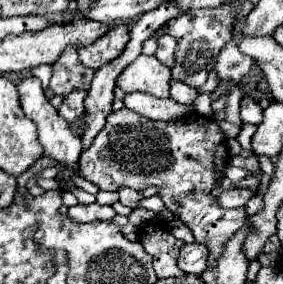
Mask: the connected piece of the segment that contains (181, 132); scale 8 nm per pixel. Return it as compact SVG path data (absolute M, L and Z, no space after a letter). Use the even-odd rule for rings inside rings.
M122 107L106 117L104 129L90 149L80 155L80 175L102 191L118 191L120 187L144 191L146 187L158 187L158 197L164 201L166 209L190 227L196 243L208 247L208 267L214 267L224 253L226 241L246 223L244 209L224 209L218 197L212 195L228 163L226 137L214 119L192 111L178 121L164 123Z

